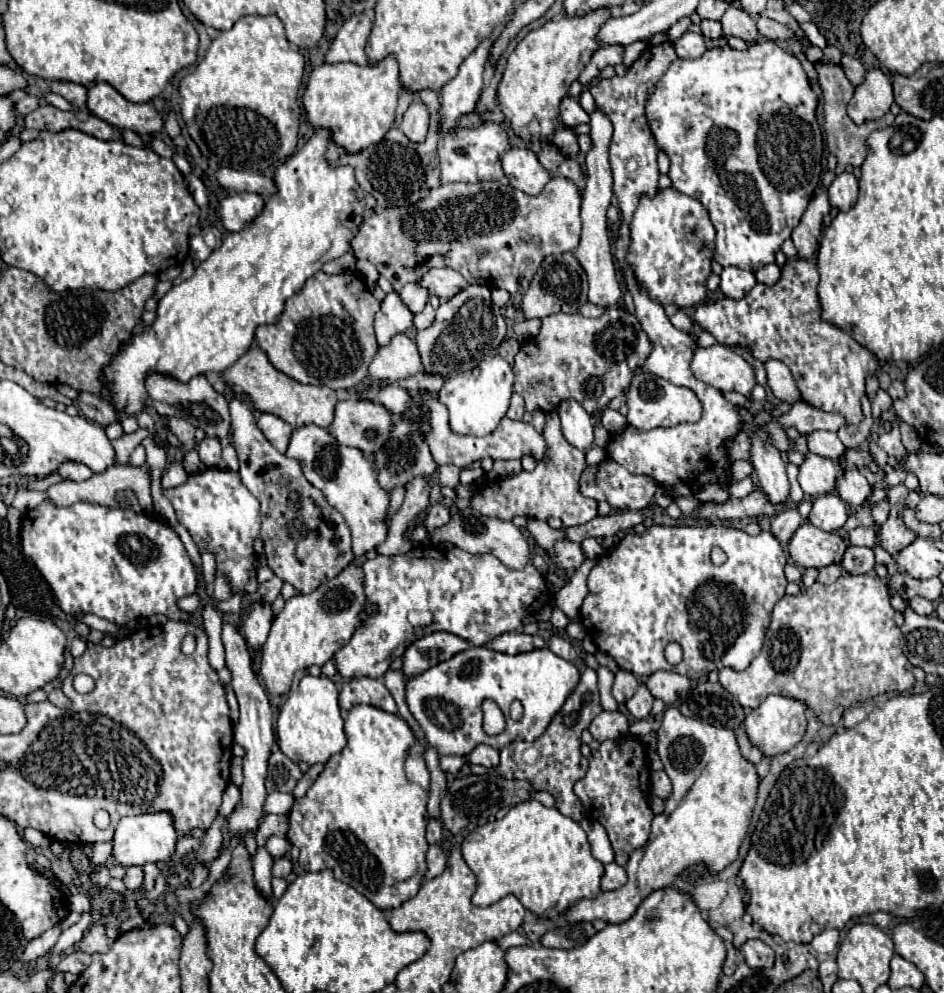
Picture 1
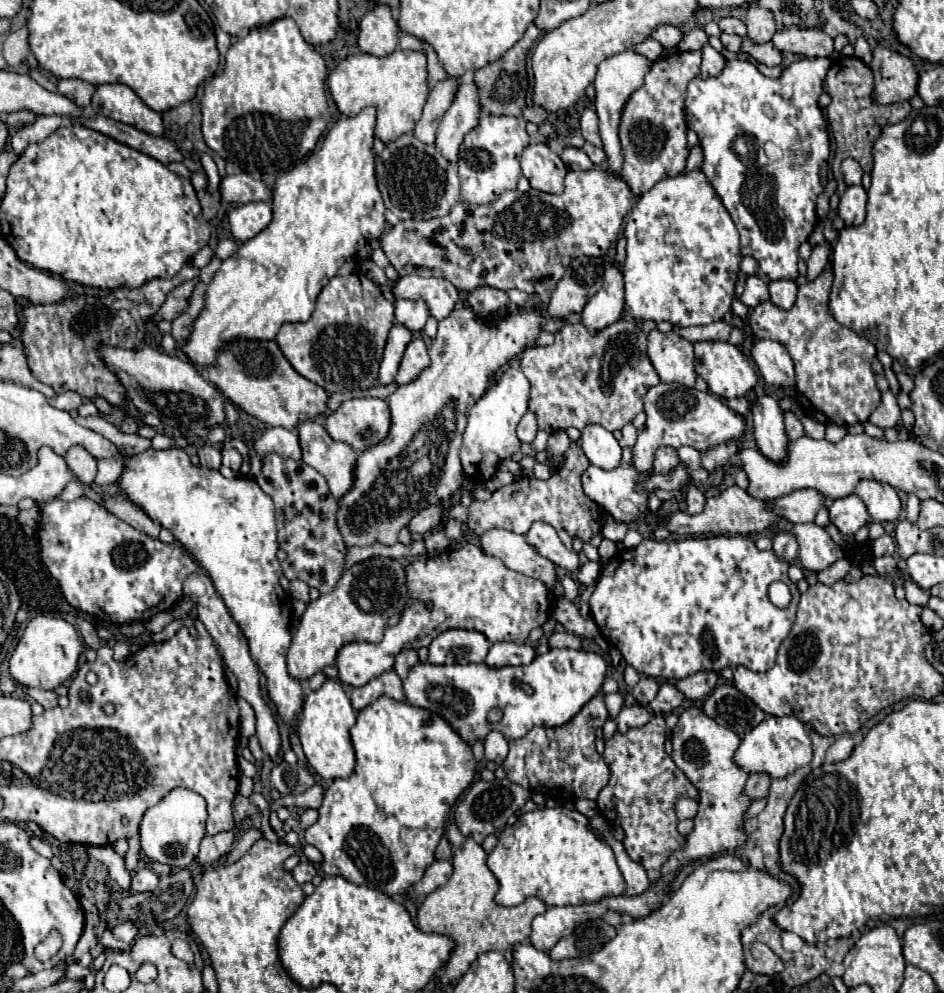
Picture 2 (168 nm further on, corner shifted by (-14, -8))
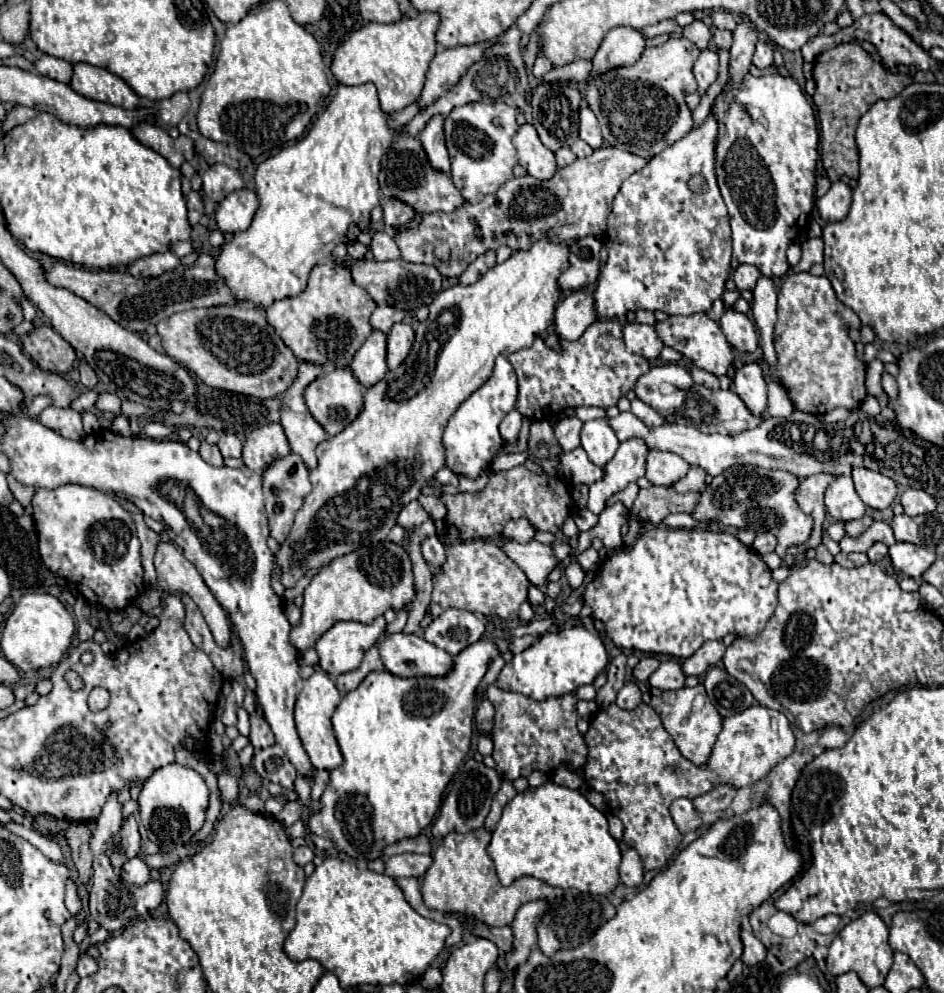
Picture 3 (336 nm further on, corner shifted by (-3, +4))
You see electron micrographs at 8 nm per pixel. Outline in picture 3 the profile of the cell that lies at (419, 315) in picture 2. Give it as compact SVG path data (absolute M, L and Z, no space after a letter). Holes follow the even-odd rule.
M377 306L371 314L371 326L373 330L381 330L381 332L389 332L393 324L401 322L405 316L403 310L399 308L393 308L393 306Z

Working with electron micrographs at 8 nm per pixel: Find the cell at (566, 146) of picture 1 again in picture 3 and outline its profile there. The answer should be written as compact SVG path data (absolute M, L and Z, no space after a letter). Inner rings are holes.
M569 146L557 150L555 158L557 158L557 168L565 168L565 166L569 166L569 164L575 162L575 154L569 150Z

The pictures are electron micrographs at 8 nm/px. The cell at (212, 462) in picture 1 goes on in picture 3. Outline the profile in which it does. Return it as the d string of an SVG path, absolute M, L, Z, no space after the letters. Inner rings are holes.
M225 434L225 436L221 436L219 438L219 442L217 442L217 446L219 446L219 450L221 450L221 454L225 456L225 458L241 458L241 448L243 448L243 442L235 436L235 434Z

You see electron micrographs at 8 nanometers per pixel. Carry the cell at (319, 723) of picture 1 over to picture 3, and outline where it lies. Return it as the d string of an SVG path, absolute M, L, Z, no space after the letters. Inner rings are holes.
M317 668L315 674L309 680L305 680L303 690L297 696L297 704L295 704L297 732L317 770L333 770L343 764L343 756L341 756L339 744L333 734L333 726L331 726L331 714L333 714L335 706L339 704L339 700L341 700L339 690L335 688L331 678L321 668Z

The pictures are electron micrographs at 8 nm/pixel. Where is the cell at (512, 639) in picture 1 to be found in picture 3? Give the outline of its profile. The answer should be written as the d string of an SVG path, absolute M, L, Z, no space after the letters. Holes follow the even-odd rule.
M479 640L475 644L469 644L465 650L461 650L453 658L453 668L445 676L413 676L413 678L401 678L401 676L393 676L387 670L383 670L383 672L369 672L369 676L365 676L365 680L353 692L347 692L343 696L343 700L339 702L339 706L335 708L335 714L333 714L333 730L335 730L335 736L337 736L337 742L339 742L339 748L341 748L341 754L343 754L345 762L331 772L331 780L327 784L327 790L321 796L323 808L319 812L311 814L309 820L307 820L309 830L315 836L323 836L323 838L333 840L339 852L343 852L345 856L353 858L357 864L365 866L369 860L379 858L381 856L381 850L385 846L389 846L389 844L393 844L397 840L403 840L403 838L415 838L423 828L427 828L433 822L435 812L441 806L441 796L443 796L447 784L451 782L453 774L457 772L459 764L463 762L463 758L465 758L465 754L469 750L471 732L473 732L473 716L475 716L475 698L473 698L475 696L475 688L479 686L479 682L485 676L485 670L489 668L489 664L497 656L499 656L499 652L497 652L497 646L493 642Z

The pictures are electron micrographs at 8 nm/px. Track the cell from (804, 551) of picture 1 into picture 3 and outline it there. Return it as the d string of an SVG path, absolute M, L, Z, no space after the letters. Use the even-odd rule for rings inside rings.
M733 466L713 478L711 486L703 490L701 500L693 512L697 520L715 520L723 526L745 528L753 532L771 532L777 536L777 554L785 556L791 544L803 544L813 528L813 518L801 512L793 502L793 494L799 488L799 478L785 470L765 470L757 466Z

